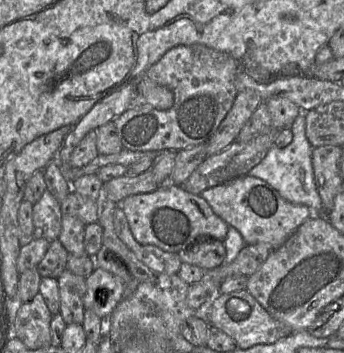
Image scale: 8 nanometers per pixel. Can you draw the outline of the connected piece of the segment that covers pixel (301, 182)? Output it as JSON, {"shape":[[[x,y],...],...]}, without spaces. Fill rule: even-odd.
{"shape":[[[301,112],[290,129],[293,133],[292,142],[284,148],[273,145],[264,159],[252,168],[247,175],[264,180],[286,201],[307,206],[313,216],[324,216],[312,167],[312,150],[314,147],[309,143],[305,133],[305,112]]]}

